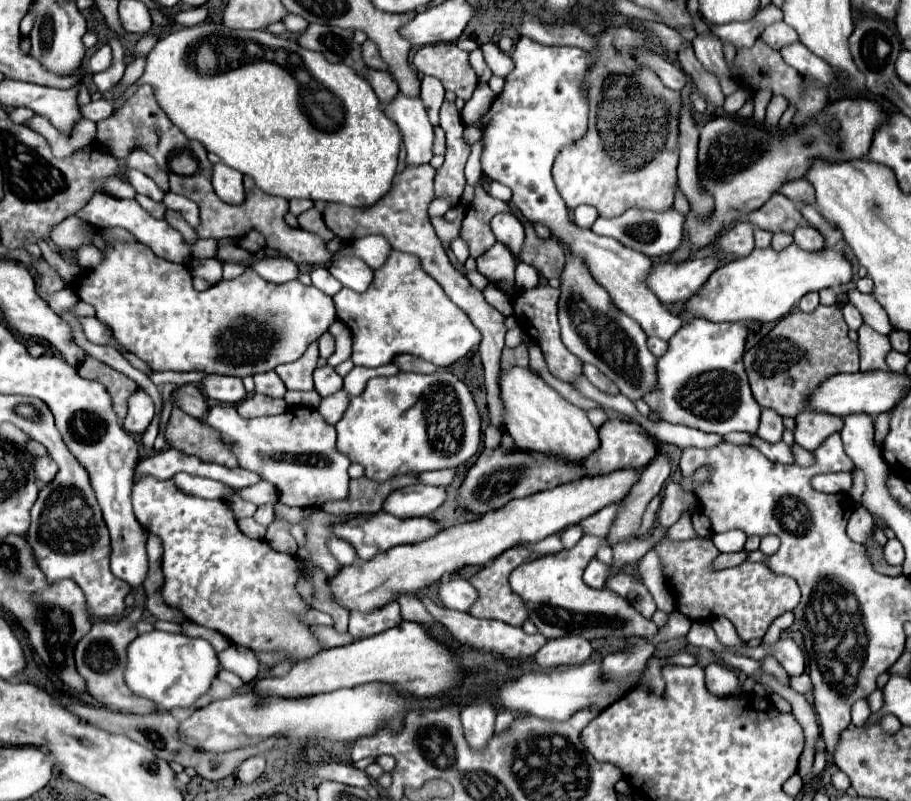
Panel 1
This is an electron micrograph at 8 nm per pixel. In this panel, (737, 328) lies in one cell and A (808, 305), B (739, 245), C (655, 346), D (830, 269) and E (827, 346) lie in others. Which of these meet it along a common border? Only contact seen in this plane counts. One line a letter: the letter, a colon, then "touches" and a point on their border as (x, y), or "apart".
A: apart
B: apart
C: touches (665, 351)
D: touches (714, 321)
E: touches (748, 381)

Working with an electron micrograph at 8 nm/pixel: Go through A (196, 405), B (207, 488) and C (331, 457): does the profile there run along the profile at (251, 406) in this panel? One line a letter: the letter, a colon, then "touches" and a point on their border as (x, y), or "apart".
A: apart
B: apart
C: touches (259, 416)

